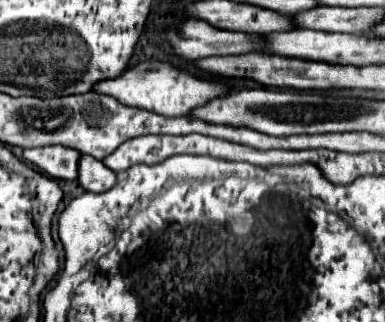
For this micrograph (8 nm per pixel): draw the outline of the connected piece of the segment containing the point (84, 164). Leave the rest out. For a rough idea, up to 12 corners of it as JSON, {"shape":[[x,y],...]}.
{"shape":[[93,156],[79,160],[79,184],[87,192],[107,192],[117,174]]}

